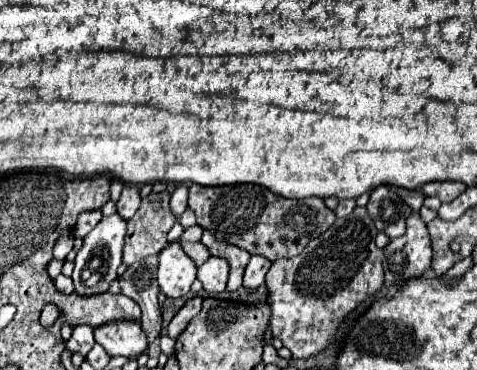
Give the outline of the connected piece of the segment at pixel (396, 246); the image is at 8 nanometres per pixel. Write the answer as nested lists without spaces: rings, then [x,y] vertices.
[[[419,213],[407,219],[407,233],[391,239],[385,247],[385,285],[401,285],[413,277],[421,277],[431,267],[431,239]]]

